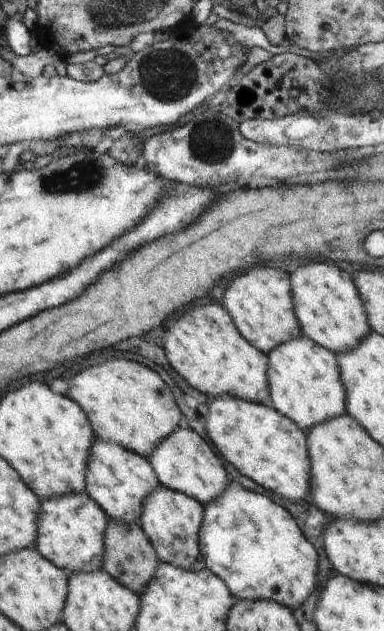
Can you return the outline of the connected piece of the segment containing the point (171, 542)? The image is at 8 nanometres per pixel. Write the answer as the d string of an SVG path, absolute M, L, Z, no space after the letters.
M160 484L157 490L154 490L144 500L139 524L161 562L191 572L206 568L205 561L201 558L198 541L198 532L203 517L204 506L197 499Z

